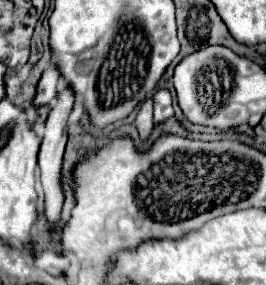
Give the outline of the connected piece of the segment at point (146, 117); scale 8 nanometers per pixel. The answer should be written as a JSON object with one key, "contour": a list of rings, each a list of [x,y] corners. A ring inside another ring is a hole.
{"contour":[[[147,98],[141,102],[139,106],[139,112],[137,112],[137,118],[135,118],[135,126],[141,134],[141,138],[145,140],[153,128],[153,100]]]}

